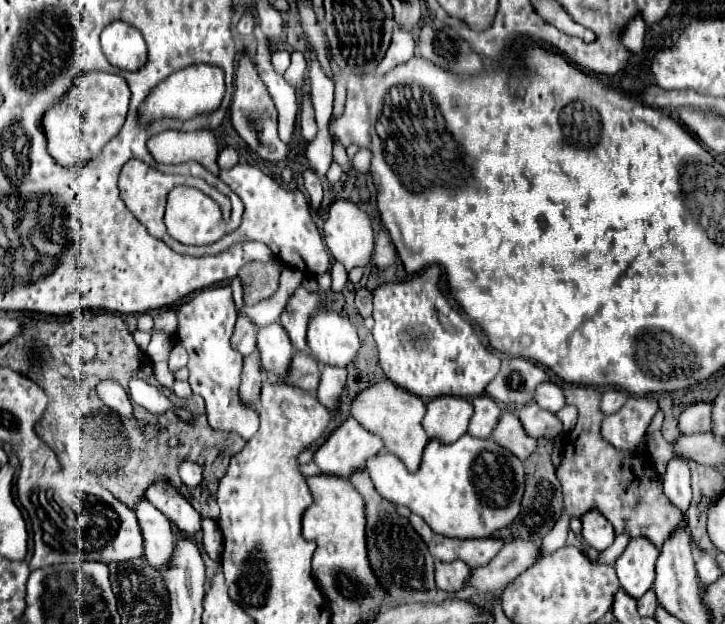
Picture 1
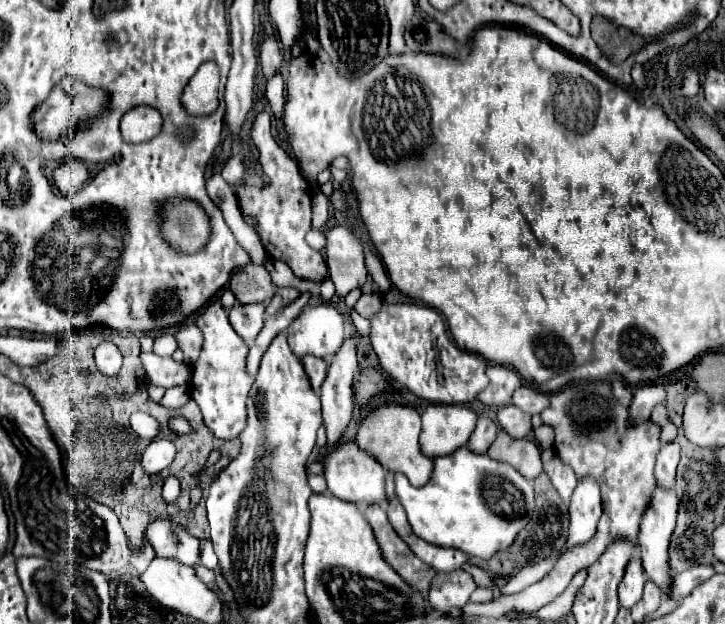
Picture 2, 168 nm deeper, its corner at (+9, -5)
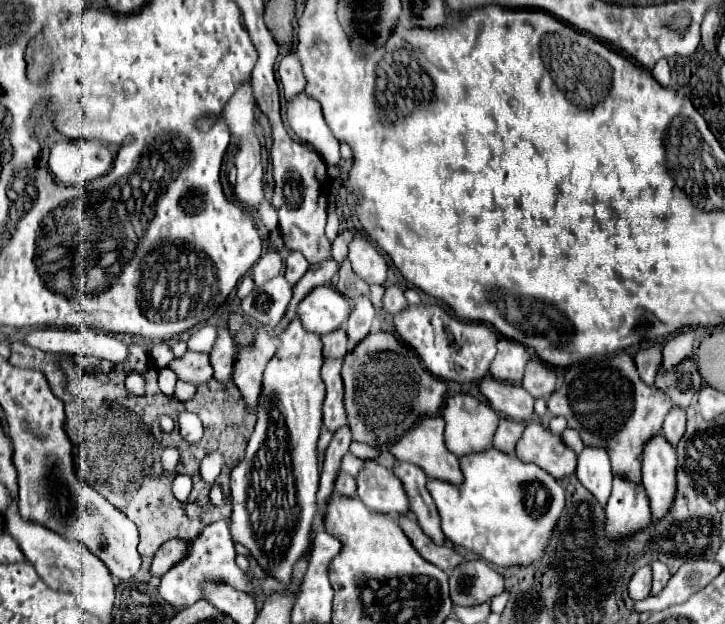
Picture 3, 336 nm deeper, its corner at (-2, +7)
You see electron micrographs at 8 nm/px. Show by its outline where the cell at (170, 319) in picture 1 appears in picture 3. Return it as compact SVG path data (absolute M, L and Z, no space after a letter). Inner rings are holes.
M218 328L216 342L214 342L212 350L210 350L210 364L214 368L214 378L216 380L220 380L220 382L230 380L234 356L236 356L236 348L234 348L234 342L232 342L228 330Z

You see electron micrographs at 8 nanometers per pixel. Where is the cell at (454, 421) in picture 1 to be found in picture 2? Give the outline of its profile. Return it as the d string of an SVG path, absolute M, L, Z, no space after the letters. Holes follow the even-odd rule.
M429 404L421 418L423 430L419 442L429 458L449 456L465 446L477 424L477 414L471 408L449 404Z

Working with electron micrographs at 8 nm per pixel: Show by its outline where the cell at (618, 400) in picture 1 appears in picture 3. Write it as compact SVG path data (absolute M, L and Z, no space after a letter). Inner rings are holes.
M652 346L634 356L634 364L636 364L640 380L644 380L644 384L648 384L648 386L654 384L660 362L662 362L662 346Z

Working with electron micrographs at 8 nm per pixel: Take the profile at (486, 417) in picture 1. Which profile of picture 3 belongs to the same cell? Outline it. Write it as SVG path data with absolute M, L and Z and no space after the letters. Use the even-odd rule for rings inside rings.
M502 418L500 424L498 424L498 428L496 428L496 438L492 438L492 446L496 450L512 454L514 452L514 444L518 442L518 438L520 438L522 432L524 432L524 424L522 422Z

